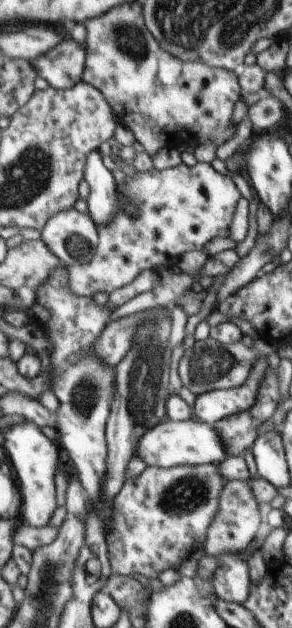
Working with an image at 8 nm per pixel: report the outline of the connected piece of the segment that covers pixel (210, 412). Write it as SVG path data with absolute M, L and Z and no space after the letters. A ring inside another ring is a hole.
M261 356L254 363L243 385L199 394L193 409L201 422L207 422L213 426L220 419L251 408L256 401L259 385L270 369L266 357Z

